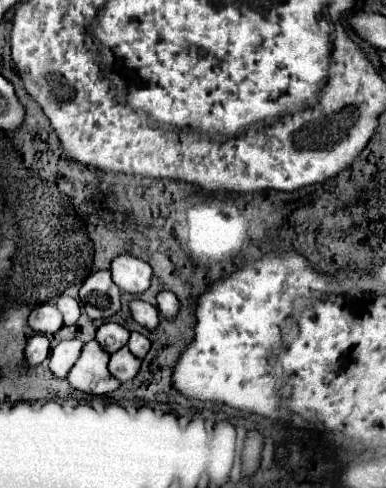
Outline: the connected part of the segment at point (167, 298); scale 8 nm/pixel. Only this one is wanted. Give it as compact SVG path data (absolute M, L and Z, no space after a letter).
M164 290L164 292L160 292L160 294L156 296L156 300L158 300L158 310L162 312L162 316L166 316L166 318L176 316L176 312L178 312L178 308L180 308L180 302L178 302L178 298L176 298L174 292Z

